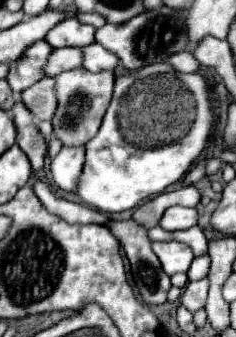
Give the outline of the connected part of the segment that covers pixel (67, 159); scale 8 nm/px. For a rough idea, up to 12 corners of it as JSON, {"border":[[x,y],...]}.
{"border":[[62,148],[52,160],[52,178],[76,192],[84,148]]}

